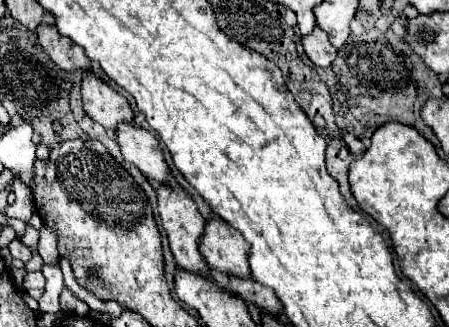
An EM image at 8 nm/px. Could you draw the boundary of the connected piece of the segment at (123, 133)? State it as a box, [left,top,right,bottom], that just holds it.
[117,124,169,186]

